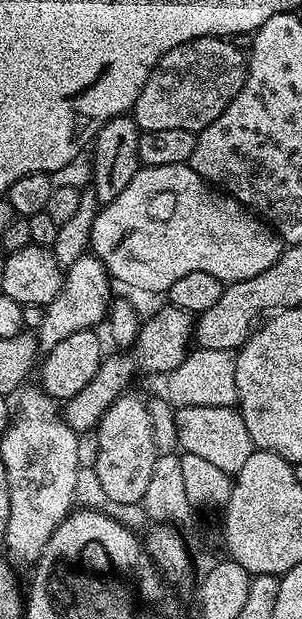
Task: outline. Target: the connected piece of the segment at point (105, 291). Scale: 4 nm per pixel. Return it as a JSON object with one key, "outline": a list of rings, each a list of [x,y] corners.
{"outline":[[[91,253],[79,257],[78,261],[66,269],[64,287],[54,301],[44,307],[42,325],[38,329],[38,343],[41,348],[47,349],[58,345],[58,341],[66,341],[70,333],[91,331],[99,328],[105,322],[114,298],[113,280],[102,265],[102,261]]]}

